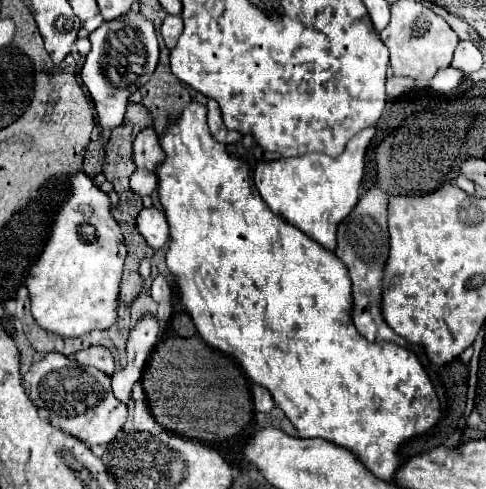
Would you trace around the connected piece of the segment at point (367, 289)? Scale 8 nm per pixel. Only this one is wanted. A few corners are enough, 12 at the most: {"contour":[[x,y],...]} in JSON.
{"contour":[[367,190],[337,228],[351,318],[371,342],[407,342],[381,316],[387,194]]}

